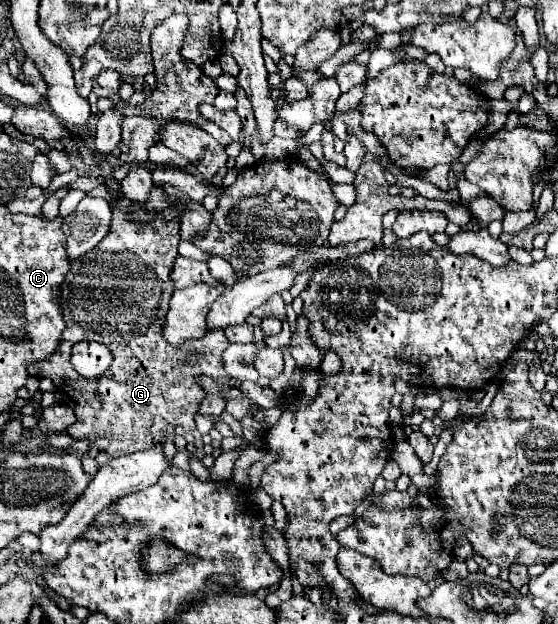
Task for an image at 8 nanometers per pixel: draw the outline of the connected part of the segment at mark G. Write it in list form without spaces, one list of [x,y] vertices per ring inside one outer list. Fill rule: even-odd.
[[[161,187],[151,189],[149,201],[135,203],[125,197],[125,205],[141,205],[145,213],[157,213],[157,217],[149,225],[141,225],[141,221],[127,219],[129,209],[113,209],[105,239],[85,253],[85,257],[71,261],[69,275],[61,285],[61,307],[67,329],[55,355],[33,362],[27,368],[30,376],[51,379],[57,391],[77,403],[77,423],[71,425],[67,433],[73,439],[97,445],[99,453],[107,453],[111,459],[149,449],[153,445],[151,425],[155,417],[163,417],[171,425],[195,425],[195,411],[205,399],[205,389],[197,383],[199,375],[209,375],[223,385],[229,381],[221,359],[229,347],[229,339],[223,331],[207,333],[179,347],[169,345],[161,333],[167,303],[175,289],[169,275],[179,255],[177,225],[181,225],[179,217],[185,205],[181,205],[181,201],[169,201],[169,197],[161,193]],[[77,341],[99,341],[113,351],[109,377],[85,379],[69,369],[73,366],[69,353]],[[189,349],[201,353],[197,365],[185,365],[185,353],[189,353]]]

